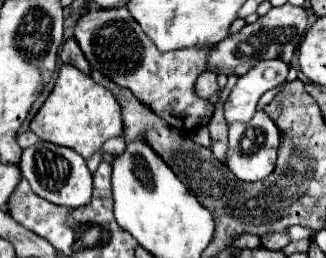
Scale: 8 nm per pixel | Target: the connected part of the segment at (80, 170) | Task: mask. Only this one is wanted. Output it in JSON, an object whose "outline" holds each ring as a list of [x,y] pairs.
{"outline":[[[40,140],[22,152],[20,168],[22,176],[30,182],[32,190],[52,204],[66,208],[80,208],[88,204],[92,198],[92,174],[86,166],[86,160],[78,152],[72,152],[64,146]]]}

